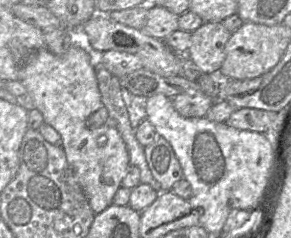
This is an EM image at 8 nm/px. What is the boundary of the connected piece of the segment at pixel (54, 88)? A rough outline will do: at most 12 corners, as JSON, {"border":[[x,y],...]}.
{"border":[[74,44],[32,53],[19,81],[61,135],[97,215],[130,162],[114,125],[87,126],[104,105],[96,55]]}

